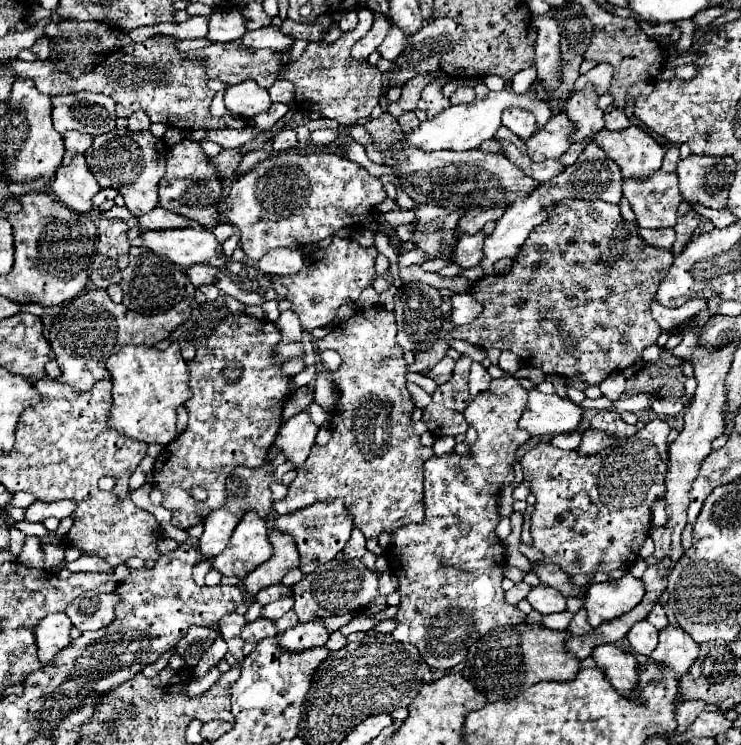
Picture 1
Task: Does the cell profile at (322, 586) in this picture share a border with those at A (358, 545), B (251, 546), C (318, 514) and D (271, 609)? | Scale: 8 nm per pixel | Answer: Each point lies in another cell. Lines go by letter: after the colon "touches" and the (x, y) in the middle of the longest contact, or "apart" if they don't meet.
A: touches (352, 558)
B: apart
C: touches (318, 566)
D: touches (293, 600)

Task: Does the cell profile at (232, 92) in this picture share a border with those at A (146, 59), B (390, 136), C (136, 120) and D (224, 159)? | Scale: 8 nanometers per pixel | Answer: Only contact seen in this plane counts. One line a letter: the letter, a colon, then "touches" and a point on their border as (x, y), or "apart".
A: touches (238, 115)
B: apart
C: apart
D: apart

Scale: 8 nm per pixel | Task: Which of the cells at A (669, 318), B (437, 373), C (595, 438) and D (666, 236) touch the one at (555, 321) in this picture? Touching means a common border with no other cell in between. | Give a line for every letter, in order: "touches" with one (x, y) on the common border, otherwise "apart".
A: touches (652, 315)
B: touches (439, 361)
C: apart
D: touches (648, 244)

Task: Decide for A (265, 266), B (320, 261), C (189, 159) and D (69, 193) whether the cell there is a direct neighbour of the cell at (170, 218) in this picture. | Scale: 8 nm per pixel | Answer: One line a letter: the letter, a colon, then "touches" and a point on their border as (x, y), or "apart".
A: apart
B: apart
C: touches (176, 213)
D: apart

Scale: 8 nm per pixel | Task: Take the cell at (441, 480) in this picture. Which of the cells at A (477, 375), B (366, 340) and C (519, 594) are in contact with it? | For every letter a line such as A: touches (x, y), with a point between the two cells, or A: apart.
A: touches (483, 391)
B: touches (423, 499)
C: touches (507, 601)

